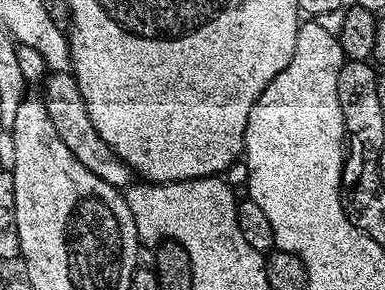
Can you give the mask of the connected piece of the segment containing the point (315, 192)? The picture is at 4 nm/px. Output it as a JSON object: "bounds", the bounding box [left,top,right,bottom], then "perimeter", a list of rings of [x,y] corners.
{"bounds":[244,20,366,258],"perimeter":[[[306,20],[299,25],[296,36],[296,52],[292,52],[292,60],[284,68],[284,72],[277,74],[266,85],[264,92],[260,92],[260,100],[252,104],[252,112],[248,112],[248,128],[246,129],[246,149],[244,151],[244,163],[246,162],[246,186],[251,190],[252,201],[264,208],[264,216],[272,223],[272,232],[277,249],[293,250],[299,258],[302,254],[352,254],[356,246],[366,246],[366,234],[362,233],[356,224],[346,213],[342,204],[342,164],[344,161],[344,127],[342,125],[342,113],[340,112],[340,100],[334,93],[334,79],[340,72],[344,61],[342,45],[337,42],[333,29],[326,26],[317,26],[317,21]]]}

